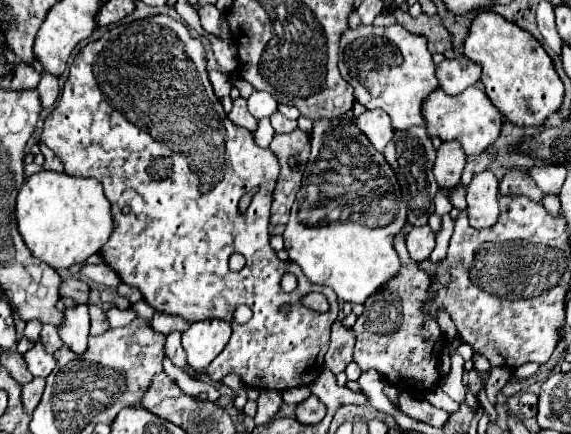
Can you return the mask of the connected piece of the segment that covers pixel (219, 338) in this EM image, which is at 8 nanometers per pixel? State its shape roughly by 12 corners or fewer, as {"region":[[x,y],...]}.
{"region":[[221,319],[193,323],[183,333],[195,371],[225,349],[231,325]]}

